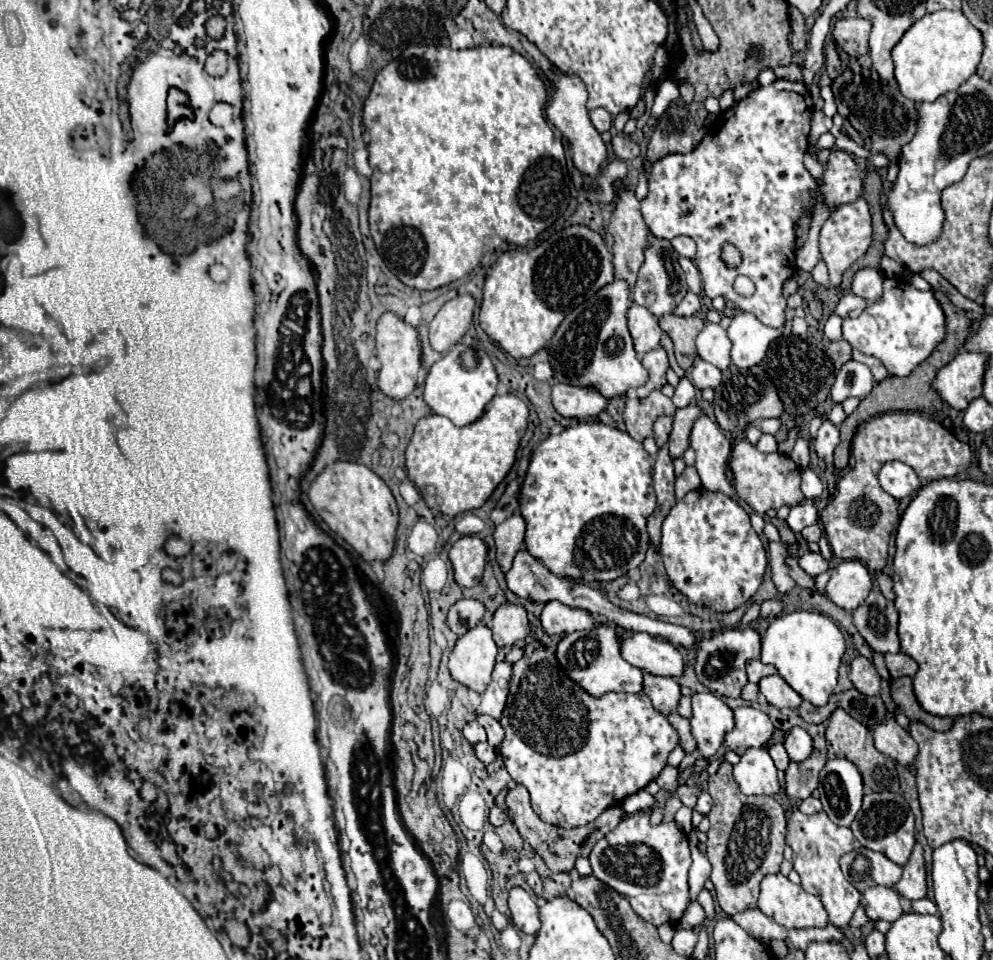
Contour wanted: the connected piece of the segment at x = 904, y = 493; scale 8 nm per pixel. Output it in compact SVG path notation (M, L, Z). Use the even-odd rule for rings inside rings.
M900 461L884 463L878 473L878 481L880 481L880 487L894 499L904 499L920 487L920 479L912 471L912 467Z

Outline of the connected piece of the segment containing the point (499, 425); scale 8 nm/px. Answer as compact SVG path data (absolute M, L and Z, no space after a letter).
M512 393L496 395L488 403L484 415L466 427L456 427L450 419L432 413L416 423L410 445L406 447L405 469L408 477L420 489L426 505L442 515L456 517L478 509L512 469L516 449L526 433L526 427L528 407Z

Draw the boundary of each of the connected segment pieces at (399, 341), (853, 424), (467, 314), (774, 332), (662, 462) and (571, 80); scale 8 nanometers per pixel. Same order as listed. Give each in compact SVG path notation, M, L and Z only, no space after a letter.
M384 313L378 319L378 327L376 327L376 357L380 359L382 367L380 367L380 377L378 377L378 385L382 389L382 393L386 393L392 399L404 399L412 393L412 389L416 387L416 377L418 377L418 369L420 369L420 347L418 347L418 329L408 325L402 317L398 317L396 313Z
M946 331L944 341L936 347L936 351L924 361L920 363L920 367L916 367L912 371L912 375L908 377L886 377L884 381L876 383L876 387L872 389L870 397L862 399L860 405L856 407L856 411L852 415L848 415L844 419L844 423L840 425L840 445L834 451L834 465L838 469L848 465L848 455L850 455L850 441L852 435L856 431L856 427L864 421L868 421L870 417L874 417L876 413L884 413L884 411L926 411L926 413L936 413L942 409L942 399L938 395L938 391L932 387L932 381L936 379L936 373L940 371L940 367L944 367L948 361L954 359L954 355L962 349L962 341L958 339L956 331Z
M458 295L456 299L444 303L430 323L430 345L432 349L444 353L456 345L468 331L474 317L476 301L472 295Z
M740 313L732 319L728 327L728 337L732 341L732 363L740 369L758 365L774 339L784 333L782 327L768 327L752 313Z
M664 445L664 447L660 447L660 451L656 455L656 465L654 465L654 489L656 489L658 505L648 519L648 533L650 533L650 539L656 547L660 543L662 521L668 515L668 511L676 505L674 479L676 479L674 477L674 465L672 465L672 459L668 455L668 447Z
M554 69L554 95L552 95L552 103L546 107L546 117L548 121L568 139L570 147L572 147L572 161L574 167L588 177L596 177L600 173L602 163L606 161L606 145L600 137L600 133L592 127L592 121L588 117L588 109L586 109L586 99L588 93L584 89L584 83L578 77L570 77L570 75L562 75L558 69Z

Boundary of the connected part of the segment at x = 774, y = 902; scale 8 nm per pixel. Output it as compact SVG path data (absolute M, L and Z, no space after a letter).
M782 873L766 875L762 879L758 907L764 915L772 917L776 923L780 923L786 929L806 929L806 927L826 927L828 925L828 913L820 901L820 897L806 893L800 885L794 885Z

